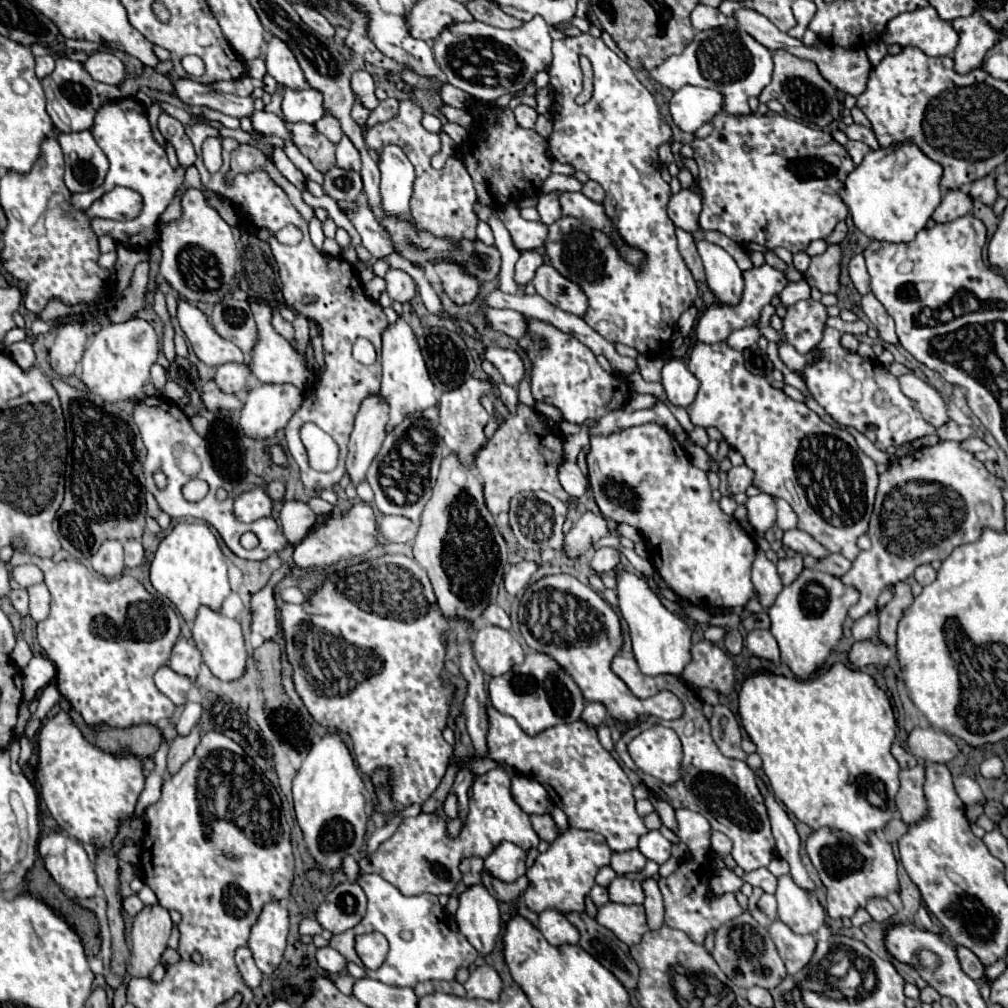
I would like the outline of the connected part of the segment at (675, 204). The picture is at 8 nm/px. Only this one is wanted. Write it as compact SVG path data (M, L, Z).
M690 189L680 191L680 193L670 197L668 217L676 227L680 227L688 233L698 233L698 215L700 215L700 211L702 211L702 201Z

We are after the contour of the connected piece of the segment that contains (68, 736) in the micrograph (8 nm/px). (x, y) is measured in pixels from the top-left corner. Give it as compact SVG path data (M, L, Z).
M64 711L42 725L38 747L36 777L42 787L42 799L56 823L82 843L110 849L118 833L118 821L134 813L138 795L144 789L144 759L132 755L114 757L90 745Z

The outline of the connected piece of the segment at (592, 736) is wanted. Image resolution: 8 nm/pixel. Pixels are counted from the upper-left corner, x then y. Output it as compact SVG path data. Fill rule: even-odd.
M494 707L488 709L488 717L490 757L512 765L518 773L530 779L536 779L548 791L550 801L568 815L570 827L604 835L612 851L630 851L638 847L638 839L648 829L636 813L632 783L616 759L598 743L594 729L582 721L574 721L550 727L540 735L530 737L512 717L498 713Z

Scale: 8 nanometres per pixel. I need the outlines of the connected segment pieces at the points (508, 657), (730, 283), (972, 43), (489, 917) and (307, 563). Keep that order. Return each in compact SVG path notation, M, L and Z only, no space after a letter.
M486 625L476 631L474 655L484 673L496 677L510 671L524 661L524 651L510 631L494 625Z
M706 239L698 241L698 253L704 263L706 285L714 297L724 305L738 305L744 291L744 279L732 255Z
M978 15L960 17L952 21L960 41L954 49L954 71L970 73L970 69L978 69L984 61L986 51L996 43L996 31Z
M474 885L460 895L456 925L480 955L494 951L496 937L500 935L500 911L484 885Z
M354 503L340 517L330 515L320 527L314 527L300 545L294 547L294 565L306 569L324 569L332 563L338 563L340 559L352 559L354 555L364 555L366 551L376 547L376 535L378 535L376 515L372 507L366 503Z

